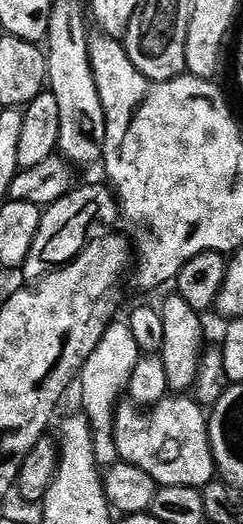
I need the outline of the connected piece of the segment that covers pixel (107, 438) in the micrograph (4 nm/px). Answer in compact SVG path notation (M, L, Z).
M113 322L106 329L102 341L90 353L90 357L85 361L83 369L78 376L78 388L84 394L84 407L91 425L96 441L96 458L104 461L111 460L112 454L118 451L116 442L116 417L118 414L118 404L121 402L120 394L127 392L130 387L134 365L138 365L142 356L142 348L131 326L127 322Z

